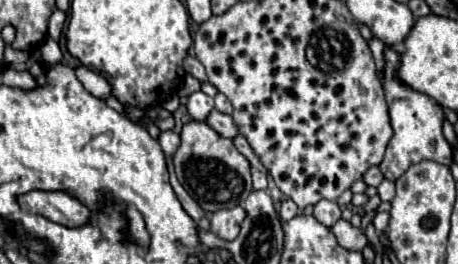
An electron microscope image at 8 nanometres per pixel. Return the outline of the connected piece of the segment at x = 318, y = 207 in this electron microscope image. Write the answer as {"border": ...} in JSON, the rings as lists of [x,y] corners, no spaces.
{"border":[[[321,200],[315,204],[315,212],[313,216],[327,228],[333,228],[333,224],[337,220],[341,220],[341,208],[337,206],[337,202],[329,202],[329,200]]]}

